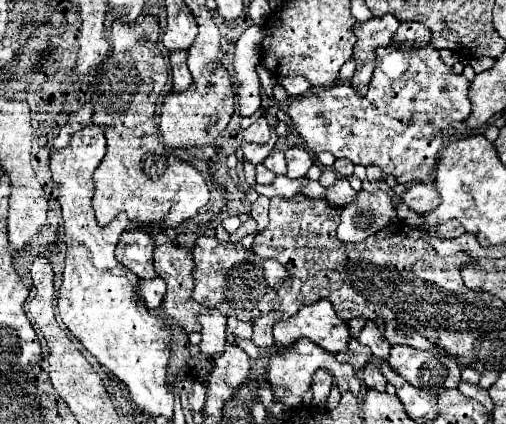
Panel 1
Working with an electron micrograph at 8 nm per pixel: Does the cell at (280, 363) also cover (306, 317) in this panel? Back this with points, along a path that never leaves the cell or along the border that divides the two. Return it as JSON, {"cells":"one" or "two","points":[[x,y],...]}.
{"cells":"two","points":[[278,350],[290,350],[296,341],[306,338],[313,341],[313,344],[319,345],[322,349],[328,351],[328,353],[335,354]]}

